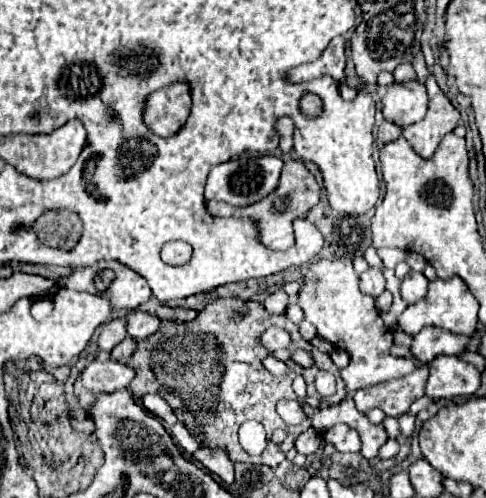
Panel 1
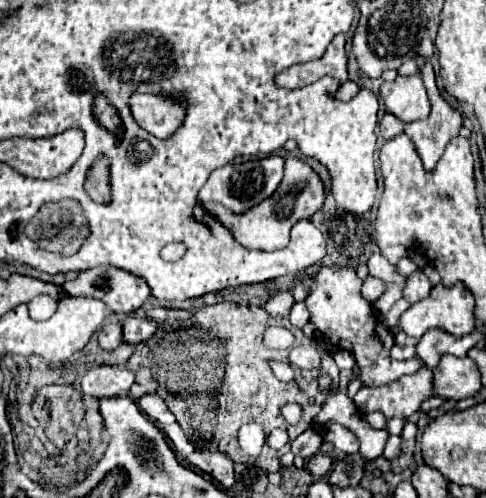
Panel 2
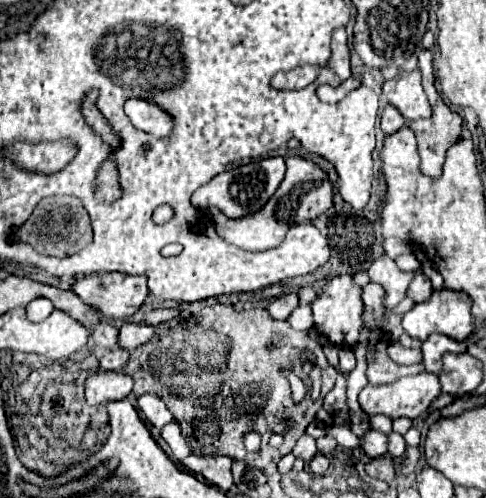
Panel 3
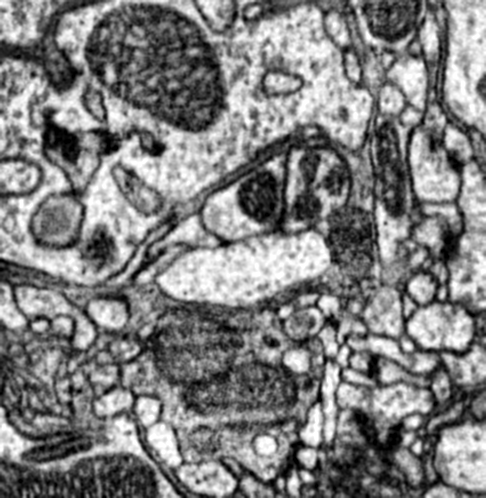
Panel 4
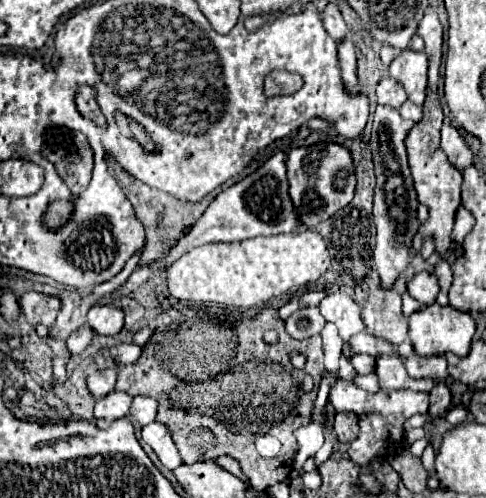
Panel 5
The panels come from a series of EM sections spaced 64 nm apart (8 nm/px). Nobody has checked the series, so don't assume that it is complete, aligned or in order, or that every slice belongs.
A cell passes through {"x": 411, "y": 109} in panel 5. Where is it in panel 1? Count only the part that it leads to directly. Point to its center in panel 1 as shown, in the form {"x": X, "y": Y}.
{"x": 428, "y": 209}

